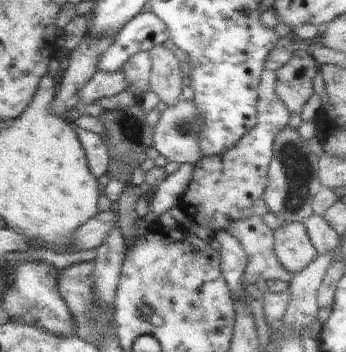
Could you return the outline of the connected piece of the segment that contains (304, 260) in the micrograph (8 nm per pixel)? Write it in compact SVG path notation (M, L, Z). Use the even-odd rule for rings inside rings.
M289 222L273 230L278 262L292 274L303 271L318 256L302 222Z

